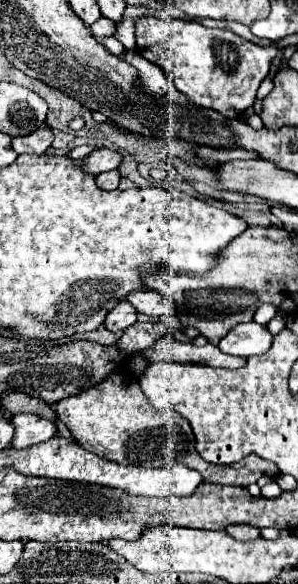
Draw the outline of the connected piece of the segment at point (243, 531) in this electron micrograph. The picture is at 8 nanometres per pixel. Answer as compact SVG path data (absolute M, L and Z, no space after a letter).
M230 526L230 528L226 528L226 532L236 540L256 540L256 538L260 538L260 530L254 528L254 526Z

